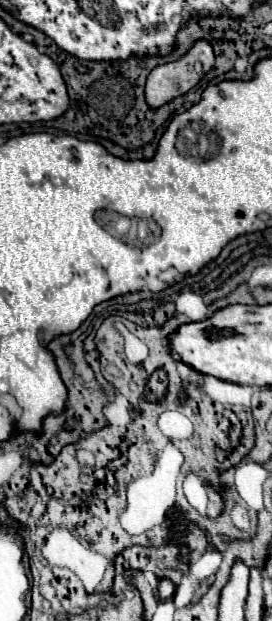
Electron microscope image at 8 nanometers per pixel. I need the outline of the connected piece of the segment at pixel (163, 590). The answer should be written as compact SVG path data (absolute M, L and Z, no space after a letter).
M159 580L155 586L155 594L161 602L169 602L173 596L173 584L169 580Z

